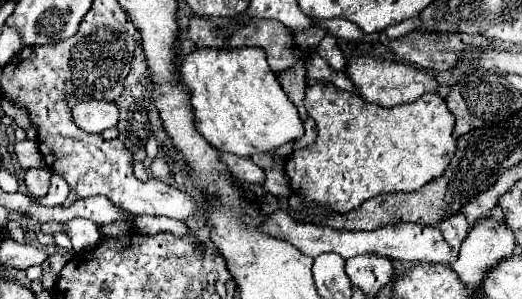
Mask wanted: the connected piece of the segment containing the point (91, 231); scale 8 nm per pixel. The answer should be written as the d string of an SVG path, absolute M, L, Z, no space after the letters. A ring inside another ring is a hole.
M72 219L66 225L50 221L50 223L40 225L40 231L50 233L50 235L54 235L56 231L66 231L72 239L72 245L74 245L76 253L80 253L84 247L94 247L100 241L98 227L94 223L90 223L88 219Z

